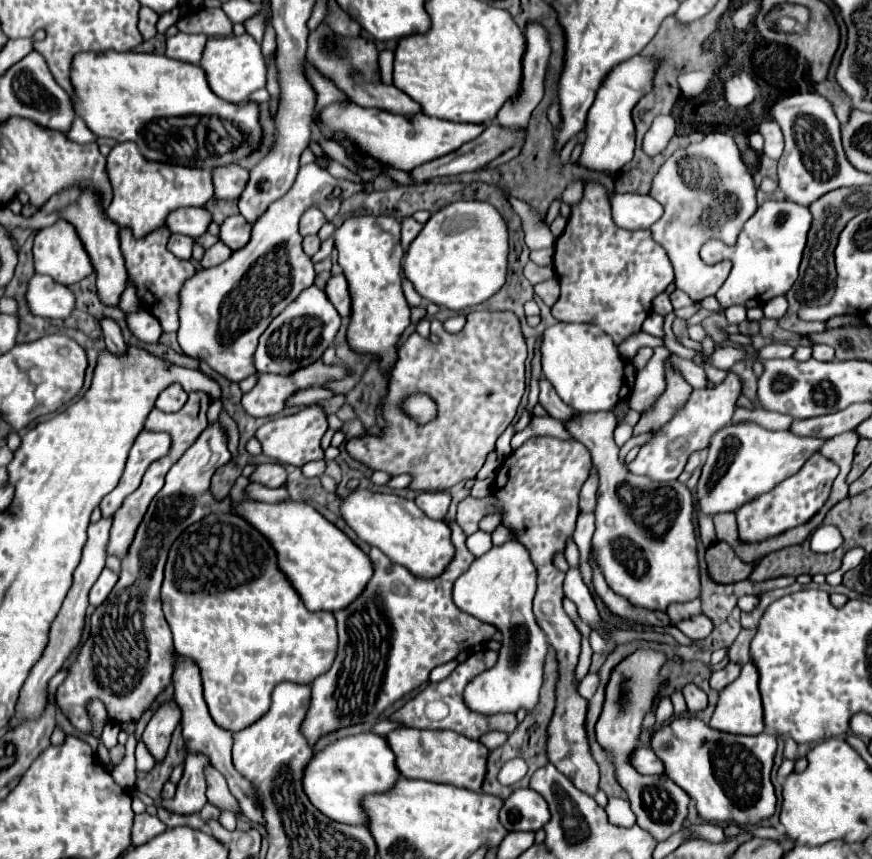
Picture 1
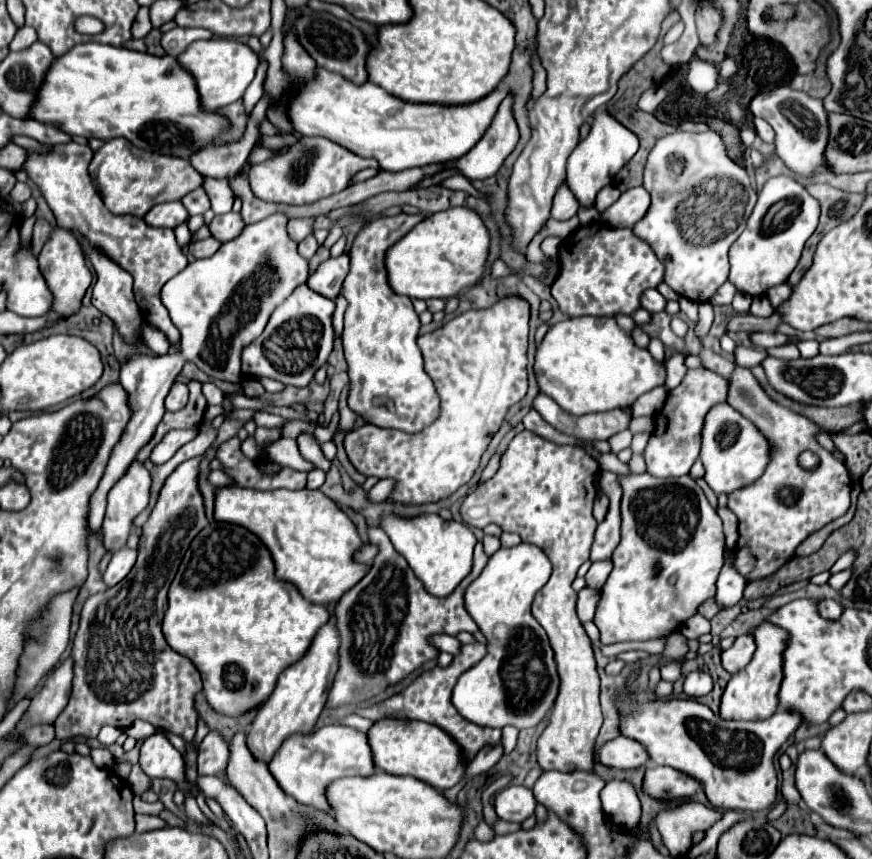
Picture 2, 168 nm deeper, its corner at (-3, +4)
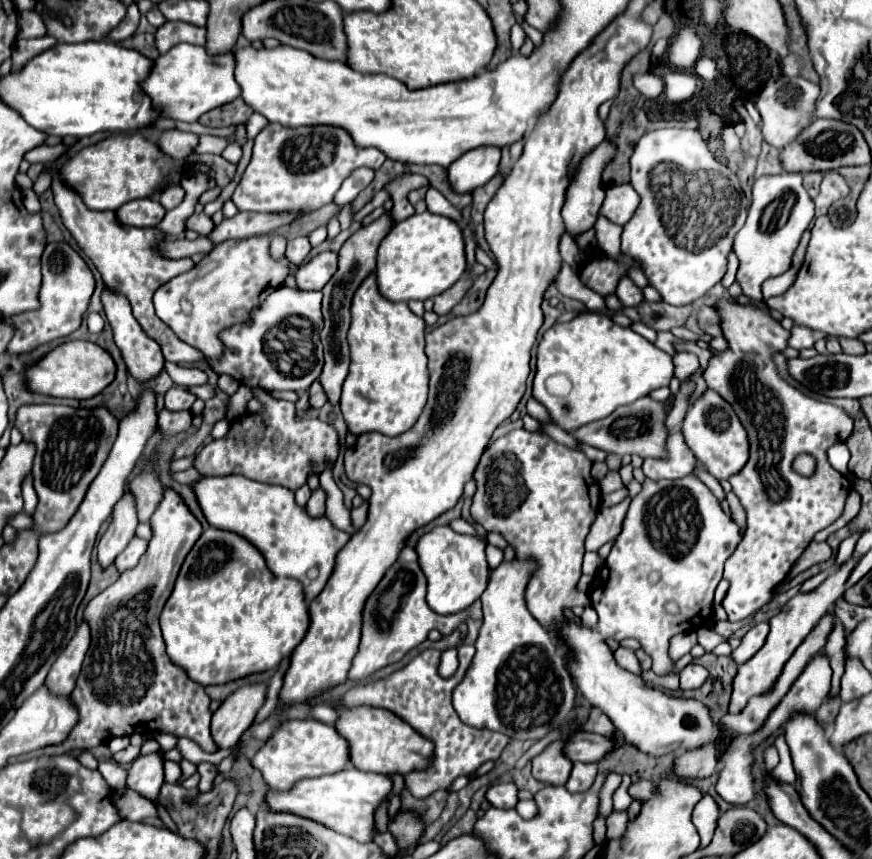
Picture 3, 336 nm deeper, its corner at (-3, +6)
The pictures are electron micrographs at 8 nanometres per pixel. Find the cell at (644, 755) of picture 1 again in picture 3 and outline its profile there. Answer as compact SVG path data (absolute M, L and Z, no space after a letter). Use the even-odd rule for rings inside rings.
M582 730L568 740L566 754L572 762L600 762L610 752L614 752L614 748L616 748L614 738L606 738L606 736L590 734Z

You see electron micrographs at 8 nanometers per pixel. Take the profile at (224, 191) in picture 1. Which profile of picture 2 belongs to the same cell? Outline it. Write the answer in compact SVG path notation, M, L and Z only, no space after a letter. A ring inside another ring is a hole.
M262 96L262 100L256 104L252 118L248 120L248 128L244 136L238 142L228 142L220 146L206 146L190 156L190 164L202 174L212 178L228 178L242 170L250 150L256 144L258 138L258 122L266 116L268 98Z

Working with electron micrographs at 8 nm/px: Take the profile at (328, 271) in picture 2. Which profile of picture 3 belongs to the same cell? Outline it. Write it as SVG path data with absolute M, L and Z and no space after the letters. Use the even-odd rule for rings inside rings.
M322 252L308 264L302 264L296 272L296 284L300 290L322 290L338 268L338 252Z

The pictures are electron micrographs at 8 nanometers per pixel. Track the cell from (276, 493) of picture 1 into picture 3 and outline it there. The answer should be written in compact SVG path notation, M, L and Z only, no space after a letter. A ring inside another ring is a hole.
M195 468L176 472L174 474L174 479L182 484L192 484L201 479L201 477L201 474Z

